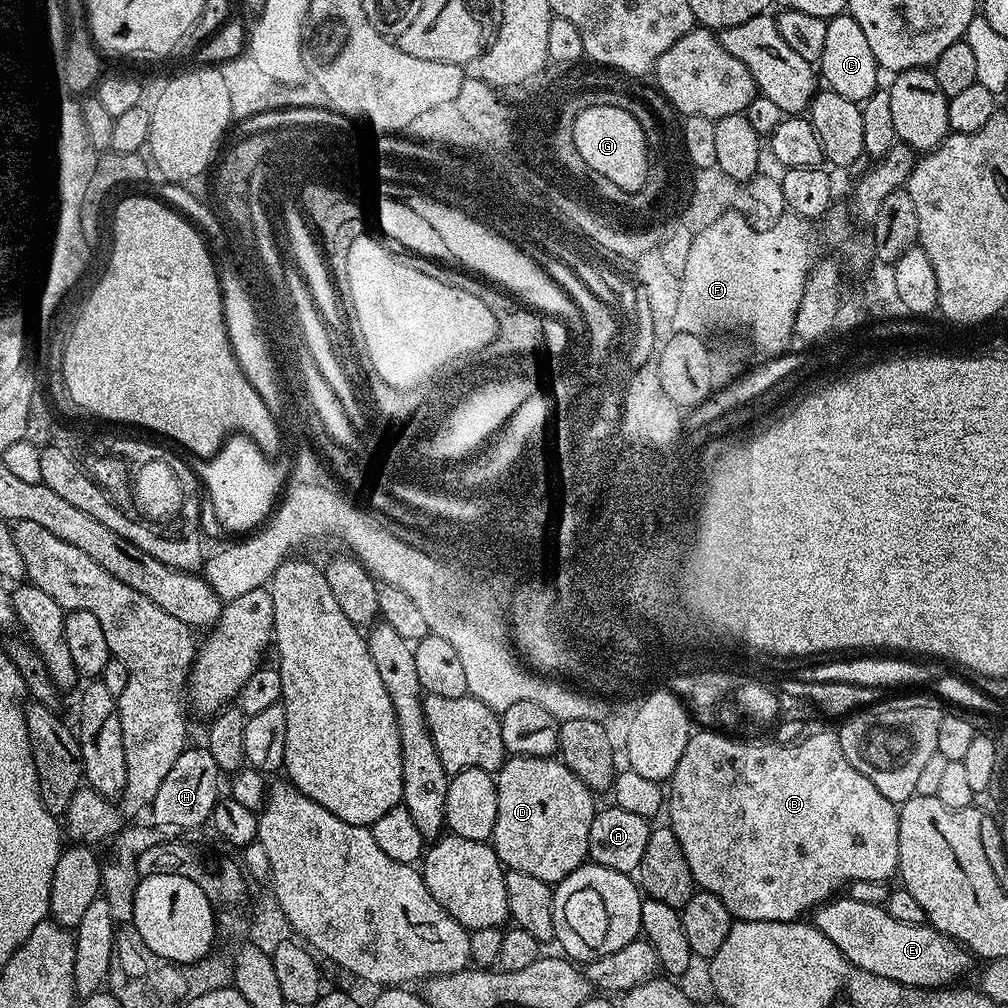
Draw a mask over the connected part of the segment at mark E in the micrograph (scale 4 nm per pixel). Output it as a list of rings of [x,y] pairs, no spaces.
[[[840,899],[824,901],[811,913],[810,920],[855,968],[878,974],[878,978],[890,978],[905,988],[940,990],[974,963],[972,953],[959,940],[951,940],[927,922],[898,922],[898,918],[890,918],[887,907]]]

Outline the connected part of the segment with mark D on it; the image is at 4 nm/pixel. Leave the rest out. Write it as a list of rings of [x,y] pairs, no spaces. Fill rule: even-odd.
[[[509,755],[494,779],[498,794],[498,818],[494,818],[490,843],[505,869],[531,874],[533,878],[542,878],[542,882],[555,886],[588,860],[590,822],[598,811],[597,797],[585,786],[582,778],[578,778],[578,774],[565,766],[563,759]]]

